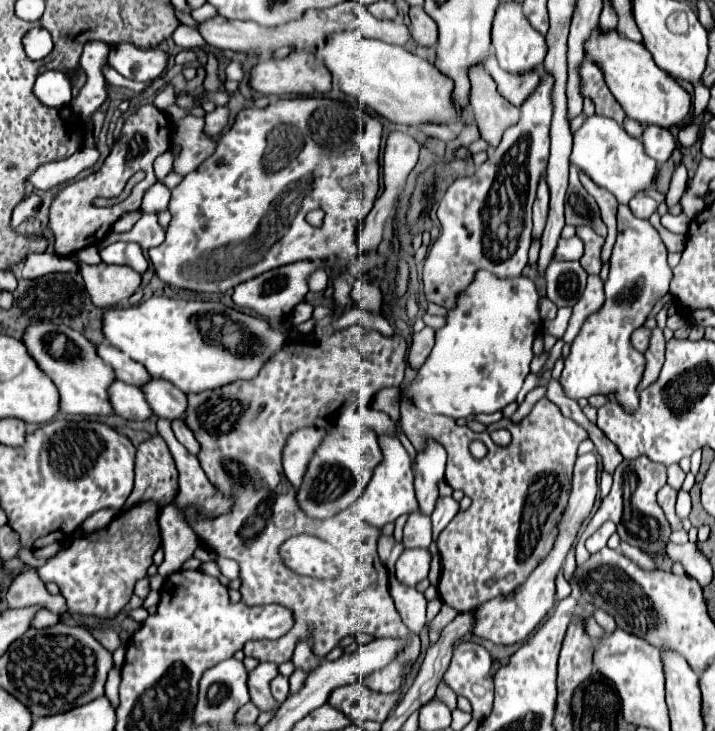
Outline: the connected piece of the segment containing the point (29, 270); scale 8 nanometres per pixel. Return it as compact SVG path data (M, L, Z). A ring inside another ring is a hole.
M30 254L24 262L22 276L24 278L40 278L50 272L78 272L78 266L66 258L56 254Z

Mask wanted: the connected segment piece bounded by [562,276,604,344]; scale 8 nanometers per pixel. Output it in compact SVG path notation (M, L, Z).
M588 276L586 290L584 290L582 298L576 302L576 306L572 308L572 318L568 322L568 328L566 328L566 334L562 340L566 344L570 344L576 338L576 334L580 332L580 326L584 324L584 320L592 312L596 312L602 304L604 304L604 282L598 276Z

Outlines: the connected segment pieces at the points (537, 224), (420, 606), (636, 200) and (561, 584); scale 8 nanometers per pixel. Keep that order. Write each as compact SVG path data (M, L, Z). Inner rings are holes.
M546 174L540 178L538 184L538 198L534 202L534 238L542 236L544 224L546 224L546 216L548 216L548 184L546 184Z
M394 576L390 578L390 596L394 598L396 610L402 618L402 622L412 632L422 632L422 626L426 626L426 598L416 588L408 588L400 584Z
M634 196L628 206L630 206L630 210L632 210L632 214L636 218L650 218L652 212L656 212L656 206L658 204L650 196Z
M562 569L560 570L556 577L555 584L556 584L556 599L558 601L570 595L571 592L568 592L570 587L569 582L565 579Z

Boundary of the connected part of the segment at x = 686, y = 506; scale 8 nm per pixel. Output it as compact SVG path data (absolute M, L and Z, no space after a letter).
M682 489L678 491L675 508L677 515L681 519L688 518L692 508L692 502L689 492L686 492Z

